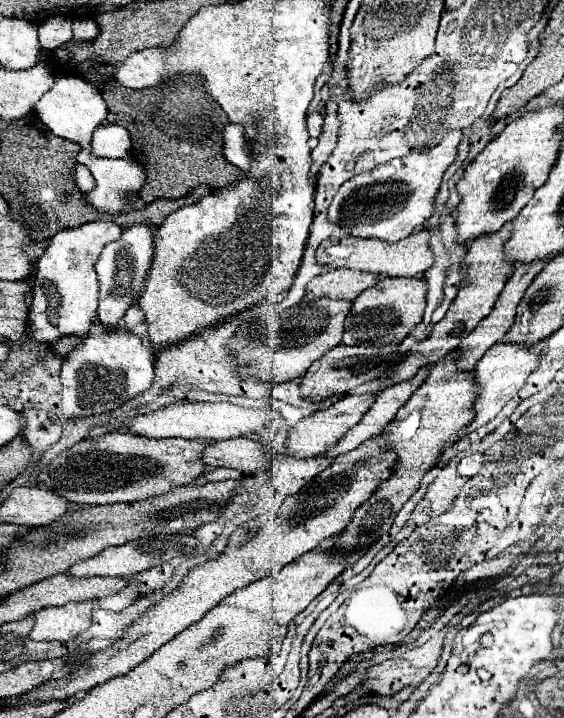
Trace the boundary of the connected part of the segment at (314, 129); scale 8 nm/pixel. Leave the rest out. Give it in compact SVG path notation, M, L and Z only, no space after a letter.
M308 113L306 115L306 127L308 127L308 133L310 137L318 137L320 131L322 131L322 123L324 123L324 117L322 113Z

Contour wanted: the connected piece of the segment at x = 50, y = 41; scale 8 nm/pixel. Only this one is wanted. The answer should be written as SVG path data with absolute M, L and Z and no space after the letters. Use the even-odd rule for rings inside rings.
M52 17L46 19L40 27L40 45L42 49L54 51L60 45L64 45L66 41L72 39L72 19L64 19L64 17Z

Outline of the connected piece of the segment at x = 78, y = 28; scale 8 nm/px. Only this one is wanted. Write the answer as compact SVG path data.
M94 19L74 21L74 39L76 41L92 41L96 35L98 35L98 25Z

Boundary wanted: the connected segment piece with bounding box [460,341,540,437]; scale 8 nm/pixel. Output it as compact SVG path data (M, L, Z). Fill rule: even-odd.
M498 341L496 345L492 345L472 371L474 385L476 385L476 401L472 405L472 421L464 425L464 429L460 429L460 437L466 437L468 433L492 421L500 413L504 403L510 401L520 391L526 377L538 367L538 361L540 361L540 355L532 355L532 349L526 349L520 345L506 345L504 341Z

